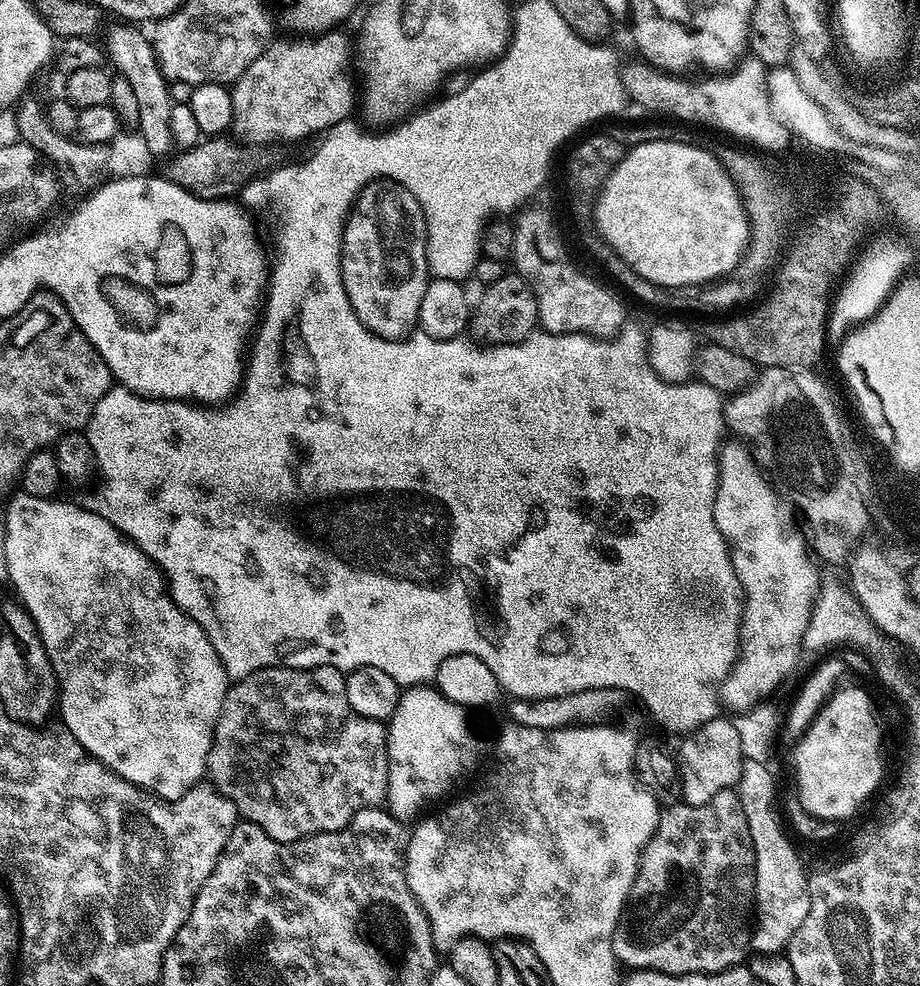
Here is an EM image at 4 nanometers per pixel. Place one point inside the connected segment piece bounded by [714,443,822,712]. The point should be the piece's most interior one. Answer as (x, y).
(770, 555)

